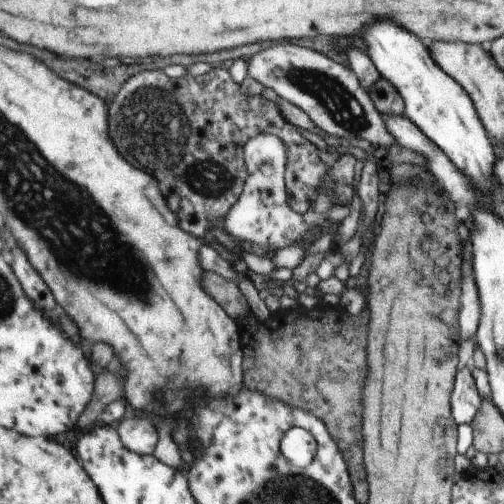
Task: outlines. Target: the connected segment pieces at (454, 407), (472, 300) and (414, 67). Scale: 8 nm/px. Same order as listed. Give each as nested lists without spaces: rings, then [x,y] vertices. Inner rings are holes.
[[[470,364],[457,372],[453,383],[451,400],[451,418],[458,426],[469,425],[474,414],[480,409],[481,397],[476,391]]]
[[[463,258],[461,273],[461,296],[459,296],[459,338],[474,340],[480,317],[480,300],[472,275],[472,262]]]
[[[391,22],[371,24],[363,32],[363,40],[367,44],[367,54],[377,68],[377,72],[395,86],[405,104],[407,120],[413,124],[429,140],[433,141],[452,160],[452,163],[470,178],[476,189],[489,189],[495,186],[492,178],[492,168],[495,166],[495,156],[489,138],[485,136],[486,129],[477,118],[474,106],[468,93],[457,84],[452,77],[443,74],[435,62],[429,58],[427,50],[421,46],[413,34],[407,34],[403,28]]]

